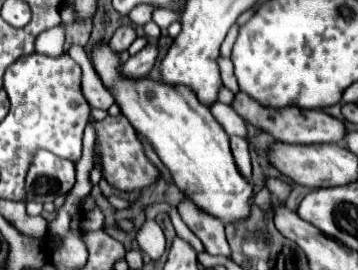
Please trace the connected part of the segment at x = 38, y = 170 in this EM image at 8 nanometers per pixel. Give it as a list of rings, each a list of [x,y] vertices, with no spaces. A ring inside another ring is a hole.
[[[38,150],[26,174],[26,200],[52,202],[66,194],[76,182],[74,164],[48,150]]]

